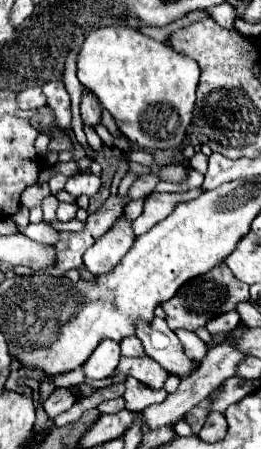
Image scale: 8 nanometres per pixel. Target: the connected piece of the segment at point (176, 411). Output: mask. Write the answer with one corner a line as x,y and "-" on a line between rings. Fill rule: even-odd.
227,338
225,342
221,342
219,346
215,346
213,350
207,352
207,356
201,360
199,368
187,378
187,380
181,380
179,388
167,396
167,400
163,400
161,404
151,404
143,410
143,428
161,428
161,426
171,426
175,422
179,422
193,406
197,406
201,400
205,400
211,392
215,392
219,388
219,384
231,376
235,376
235,366
245,358
245,354
241,354
233,344
231,340

